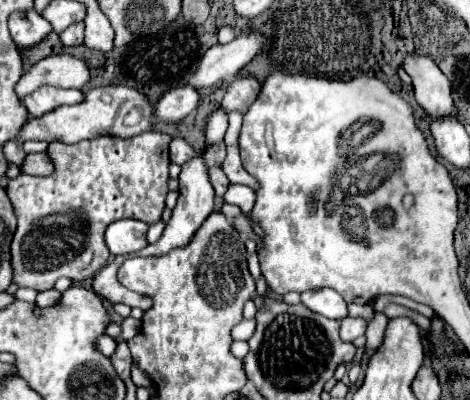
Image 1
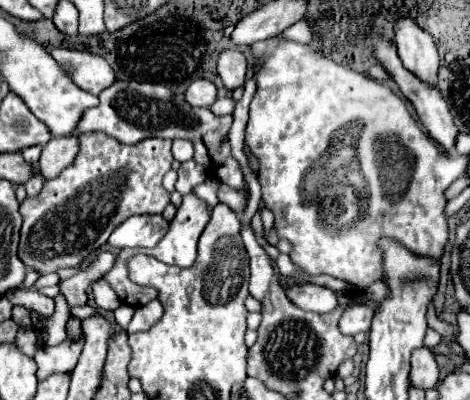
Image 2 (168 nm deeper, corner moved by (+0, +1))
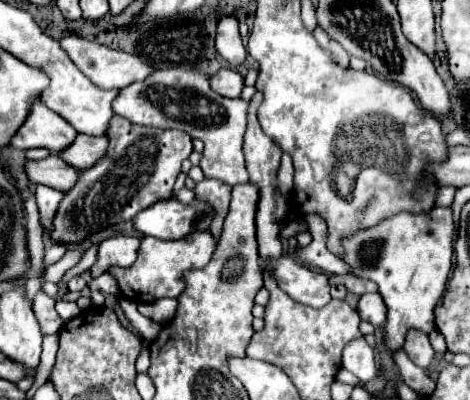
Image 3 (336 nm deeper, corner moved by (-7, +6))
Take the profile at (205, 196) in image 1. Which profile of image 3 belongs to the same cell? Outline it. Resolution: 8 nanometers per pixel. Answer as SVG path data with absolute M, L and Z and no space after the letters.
M197 230L193 234L187 234L179 240L157 240L157 238L143 238L139 246L139 254L133 266L129 268L111 268L111 274L119 282L121 296L127 300L133 300L135 304L147 304L157 298L177 298L181 290L185 288L181 282L181 272L191 268L203 268L217 246L217 240L209 230Z

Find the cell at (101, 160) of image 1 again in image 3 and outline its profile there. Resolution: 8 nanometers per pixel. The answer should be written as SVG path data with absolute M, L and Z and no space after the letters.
M113 116L105 136L109 138L105 156L99 158L95 166L79 170L79 178L75 186L63 194L53 216L53 226L45 238L51 238L57 244L81 244L91 234L131 220L137 212L159 200L173 198L173 184L181 172L181 162L193 152L189 134L179 130L131 126L125 118Z

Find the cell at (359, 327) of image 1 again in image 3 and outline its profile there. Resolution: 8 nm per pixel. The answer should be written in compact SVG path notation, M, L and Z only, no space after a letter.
M363 294L359 298L359 304L357 304L357 312L361 316L361 320L365 322L371 322L373 326L383 326L385 322L385 306L383 306L383 298L379 294Z

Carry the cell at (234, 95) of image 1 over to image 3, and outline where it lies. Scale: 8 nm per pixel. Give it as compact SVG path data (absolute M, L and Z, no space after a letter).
M223 16L219 20L217 26L217 52L231 64L231 66L239 66L245 62L247 50L243 46L243 40L239 36L239 24L237 18L233 16Z

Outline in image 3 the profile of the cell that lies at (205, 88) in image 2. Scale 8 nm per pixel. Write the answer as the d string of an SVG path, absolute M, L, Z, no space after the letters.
M221 68L215 76L209 78L209 82L211 82L211 90L225 96L225 98L239 98L239 94L245 86L243 76L239 76L231 68Z

